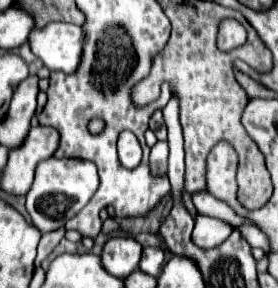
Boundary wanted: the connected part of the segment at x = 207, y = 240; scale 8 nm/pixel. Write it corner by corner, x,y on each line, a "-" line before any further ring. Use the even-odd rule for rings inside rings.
196,216
196,226
192,232
192,240
196,246
200,248
216,248
218,244
222,244
222,240
226,240
232,234
232,226
224,220
218,218
210,218
210,216

